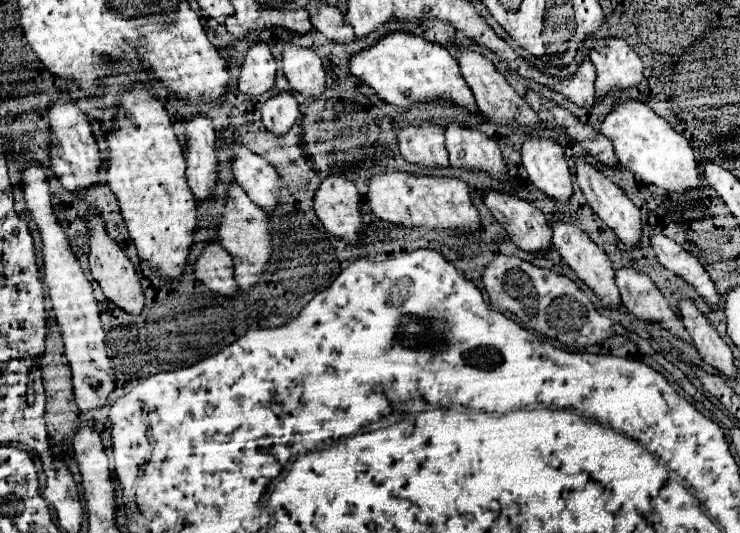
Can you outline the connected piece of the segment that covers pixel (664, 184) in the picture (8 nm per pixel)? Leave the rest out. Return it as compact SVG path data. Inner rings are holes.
M636 100L618 102L616 108L602 122L600 132L612 140L614 154L620 166L634 172L646 184L656 184L666 192L676 192L676 194L702 188L692 146L664 118L654 114L652 108L646 106L644 102Z

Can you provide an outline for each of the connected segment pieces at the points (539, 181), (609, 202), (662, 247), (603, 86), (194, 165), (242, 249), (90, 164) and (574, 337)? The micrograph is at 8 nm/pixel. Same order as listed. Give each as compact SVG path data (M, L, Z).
M530 136L522 146L522 164L528 180L556 202L572 198L572 176L564 158L564 150L552 142Z
M578 162L576 182L578 182L578 186L580 186L586 202L594 210L594 214L616 234L616 238L622 244L626 244L628 248L638 248L640 246L640 240L642 240L642 218L640 218L640 210L632 204L632 200L624 194L624 190L618 188L616 184L612 184L594 166L584 164L584 162Z
M654 232L650 242L652 242L652 248L658 256L658 262L664 268L668 268L670 272L678 274L688 284L692 284L696 288L698 296L704 298L704 302L710 304L712 310L718 310L722 306L722 298L720 298L714 282L710 280L704 266L690 252L680 248L674 240L666 238L662 232Z
M620 38L600 40L590 52L596 68L596 100L602 100L610 90L626 90L642 80L642 62L638 54Z
M198 116L188 120L188 184L198 200L210 200L212 190L218 182L218 156L216 156L216 134L212 130L212 120L208 116Z
M230 184L230 196L224 208L224 214L220 218L220 246L228 250L228 254L234 260L234 274L236 282L244 292L250 292L252 286L264 282L262 274L266 272L266 264L272 256L272 228L268 224L268 216L244 194L244 190L238 184Z
M64 92L64 94L60 94L60 100L54 102L54 106L50 110L46 110L46 116L52 126L52 146L50 146L52 170L58 174L60 184L74 194L82 194L90 186L100 184L100 180L98 180L98 170L102 168L100 150L98 150L96 138L92 136L86 116L80 112L78 102L70 100L70 96Z
M498 254L486 266L482 282L494 308L514 314L524 328L546 334L548 338L558 340L568 348L602 344L606 338L616 334L616 324L602 312L598 312L588 296L570 278L542 270L516 256Z

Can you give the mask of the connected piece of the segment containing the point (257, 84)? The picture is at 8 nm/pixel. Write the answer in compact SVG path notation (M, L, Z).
M256 44L248 48L244 64L240 68L238 88L248 96L260 96L276 84L276 60L268 50L268 44Z

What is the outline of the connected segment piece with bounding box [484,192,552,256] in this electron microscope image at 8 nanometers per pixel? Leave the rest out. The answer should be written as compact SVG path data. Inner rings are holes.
M488 192L484 204L504 226L514 246L534 256L544 256L552 250L550 224L546 216L530 202L502 192Z

